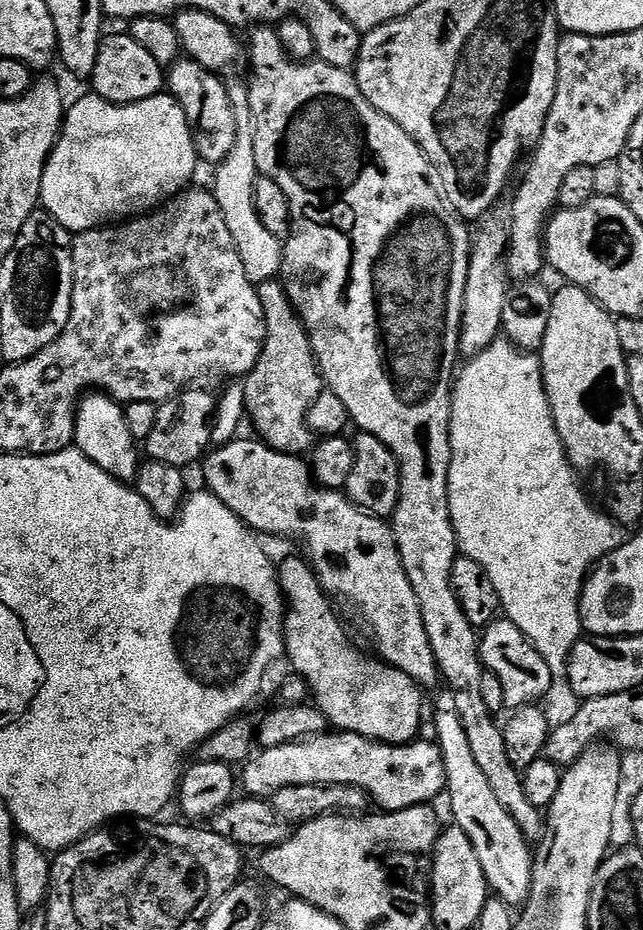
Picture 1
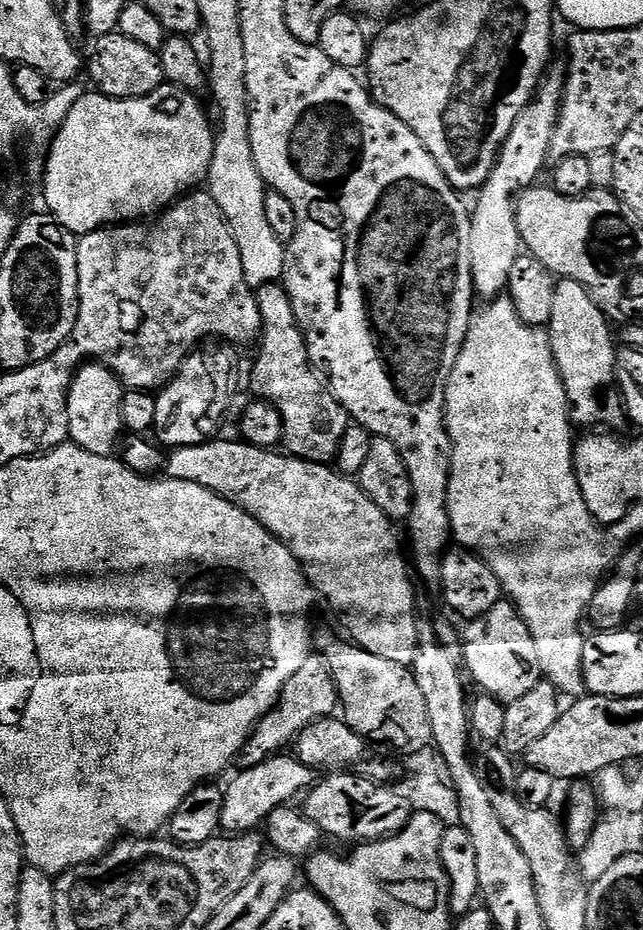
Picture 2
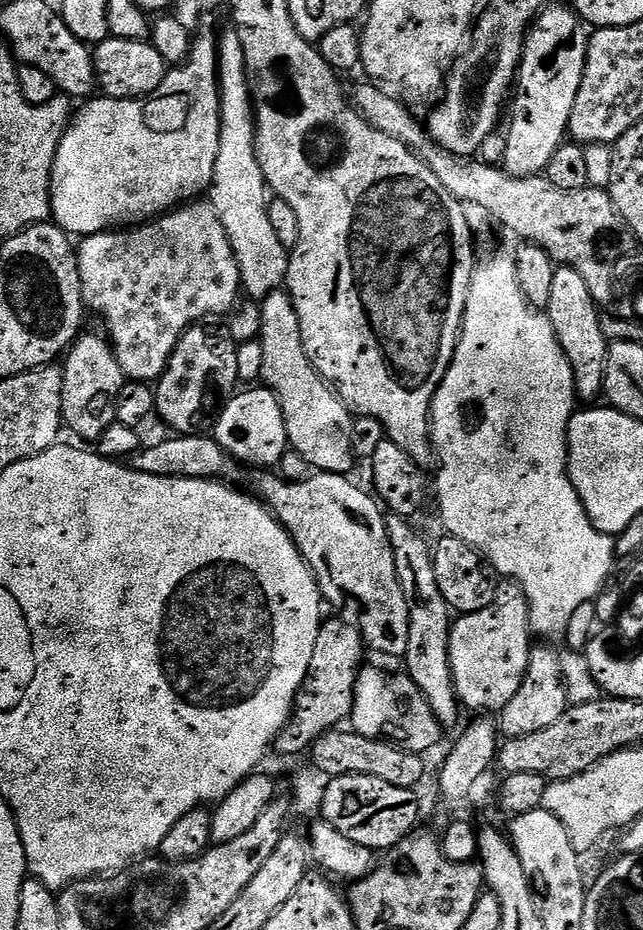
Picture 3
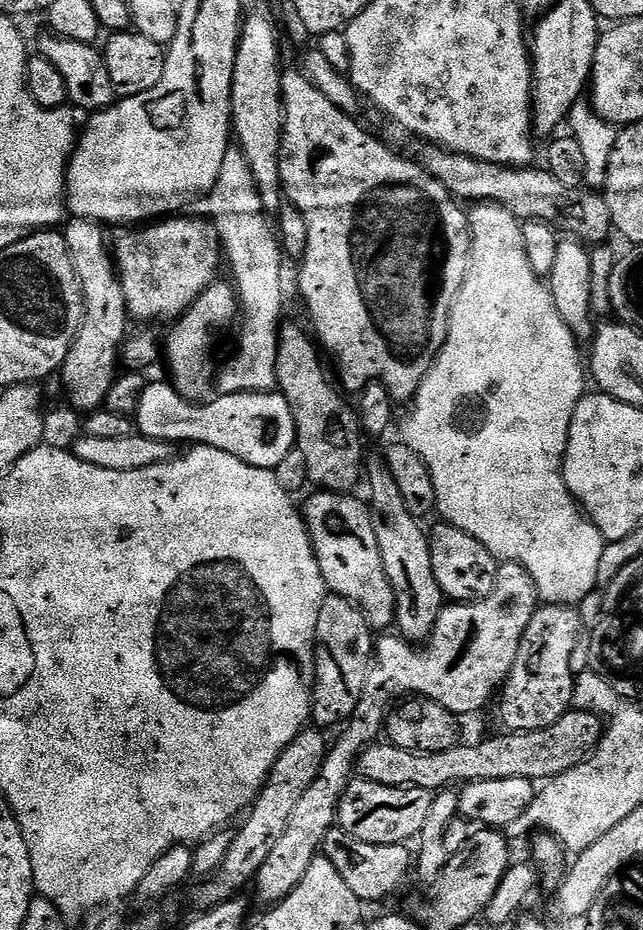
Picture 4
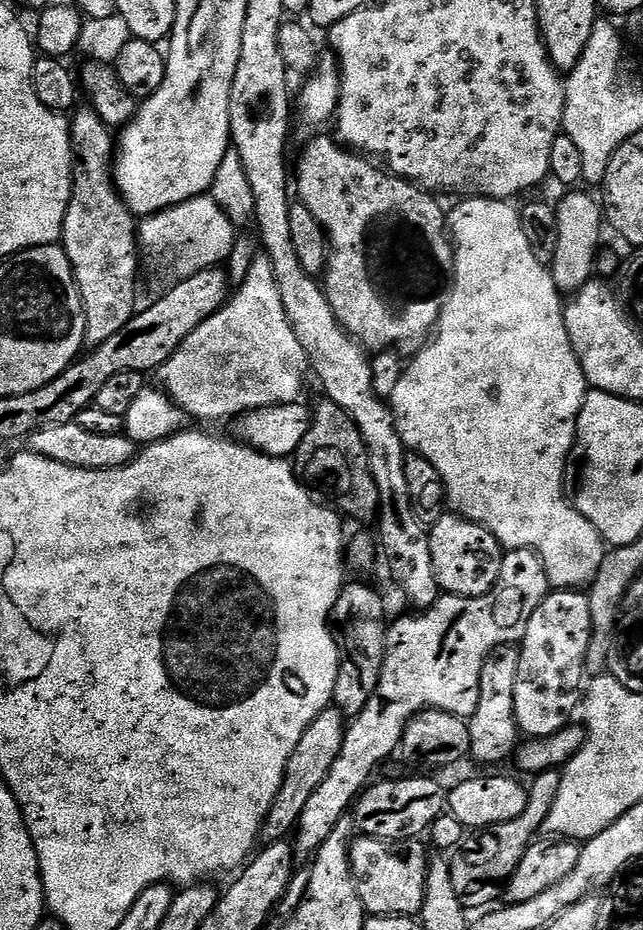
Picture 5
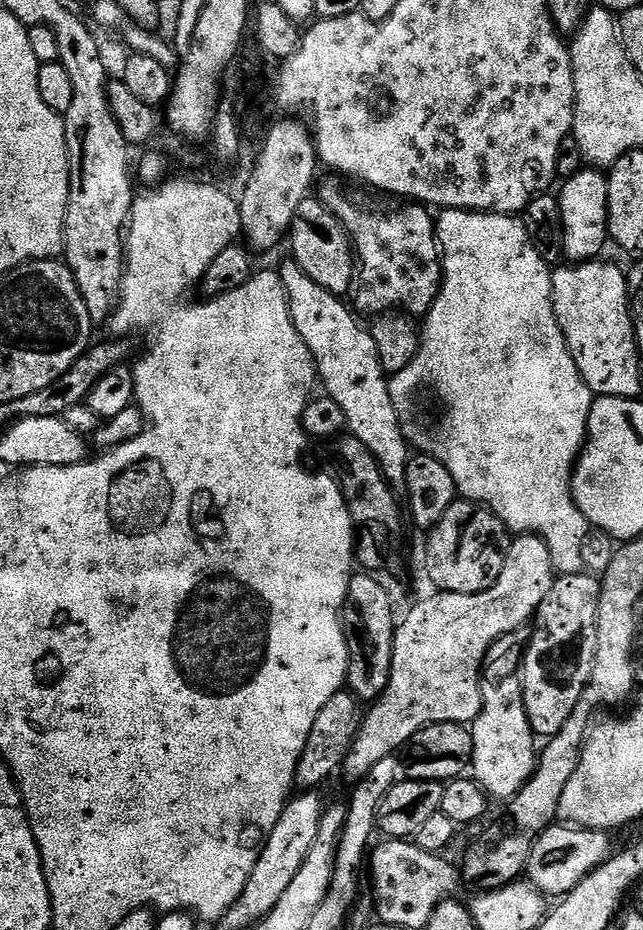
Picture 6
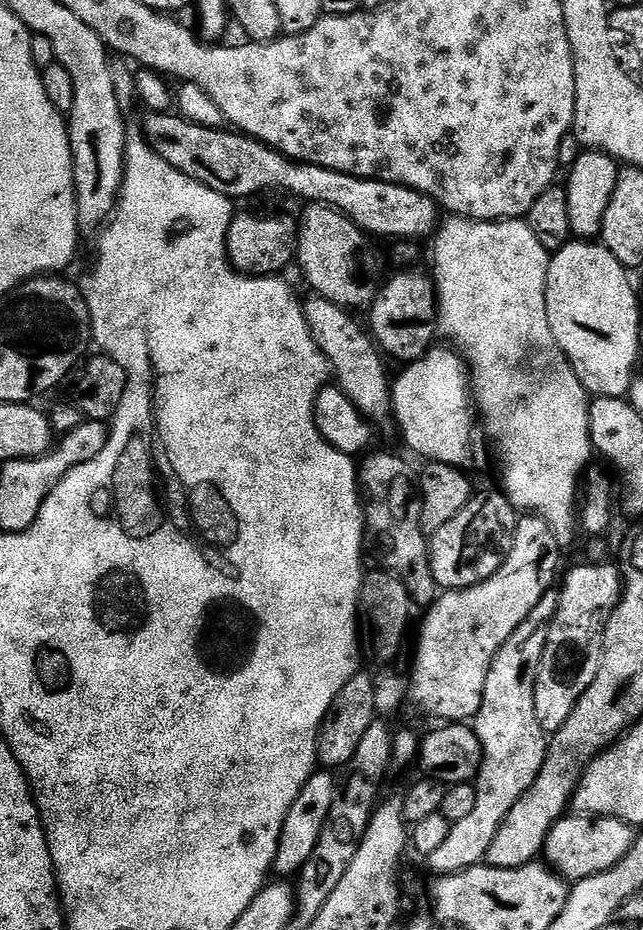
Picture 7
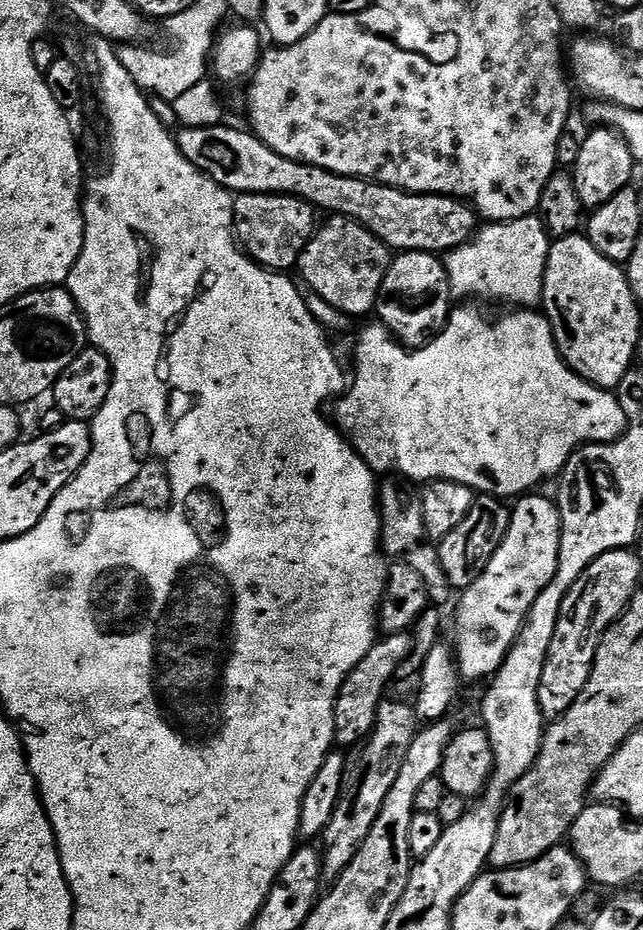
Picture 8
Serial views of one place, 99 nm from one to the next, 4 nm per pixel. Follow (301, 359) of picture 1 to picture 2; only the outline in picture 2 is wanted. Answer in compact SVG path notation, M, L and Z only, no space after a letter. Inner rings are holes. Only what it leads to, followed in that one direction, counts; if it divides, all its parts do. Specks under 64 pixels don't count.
M283 283L263 284L255 289L258 310L262 314L262 326L258 337L260 353L252 360L251 395L267 402L278 410L284 427L282 448L287 455L296 456L300 460L309 460L315 464L331 465L340 455L340 442L344 439L344 431L350 427L350 417L347 410L337 402L328 385L318 375L317 369L308 361L308 351L304 341L304 331L296 321L294 306L286 294Z

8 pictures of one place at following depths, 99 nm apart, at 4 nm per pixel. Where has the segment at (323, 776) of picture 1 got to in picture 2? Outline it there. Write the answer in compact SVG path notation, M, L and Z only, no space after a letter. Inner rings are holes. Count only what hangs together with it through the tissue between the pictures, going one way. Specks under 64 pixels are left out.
M292 754L272 756L258 766L245 768L237 773L237 776L224 788L224 801L220 815L221 829L228 834L239 834L259 829L275 808L283 808L289 802L295 801L292 799L296 795L299 797L314 783L313 769L308 768Z

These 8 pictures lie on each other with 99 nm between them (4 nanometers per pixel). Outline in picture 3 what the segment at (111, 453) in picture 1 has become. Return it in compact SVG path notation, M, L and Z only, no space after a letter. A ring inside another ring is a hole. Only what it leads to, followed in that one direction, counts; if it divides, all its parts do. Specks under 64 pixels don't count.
M81 335L69 347L63 361L64 381L60 387L62 394L62 420L76 436L95 442L111 424L116 423L116 403L118 394L126 382L122 366L112 352L112 345L103 335ZM101 336L101 337L100 337ZM68 359L68 361L66 361Z

